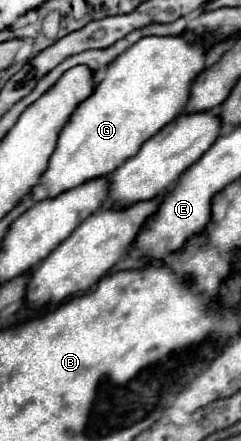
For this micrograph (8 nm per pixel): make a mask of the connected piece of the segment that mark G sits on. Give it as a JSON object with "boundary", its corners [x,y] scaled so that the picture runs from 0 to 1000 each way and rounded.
{"boundary":[[[602,84],[502,120],[452,152],[436,175],[394,193],[386,211],[336,229],[278,279],[261,283],[203,374],[170,397],[162,420],[195,424],[195,447],[220,451],[286,429],[311,429],[378,406],[419,406],[461,397],[510,365],[568,351],[585,329],[660,302],[693,279],[710,279],[759,247],[784,224],[784,197],[809,170],[851,147],[851,102],[801,98],[801,88],[751,84]]]}

